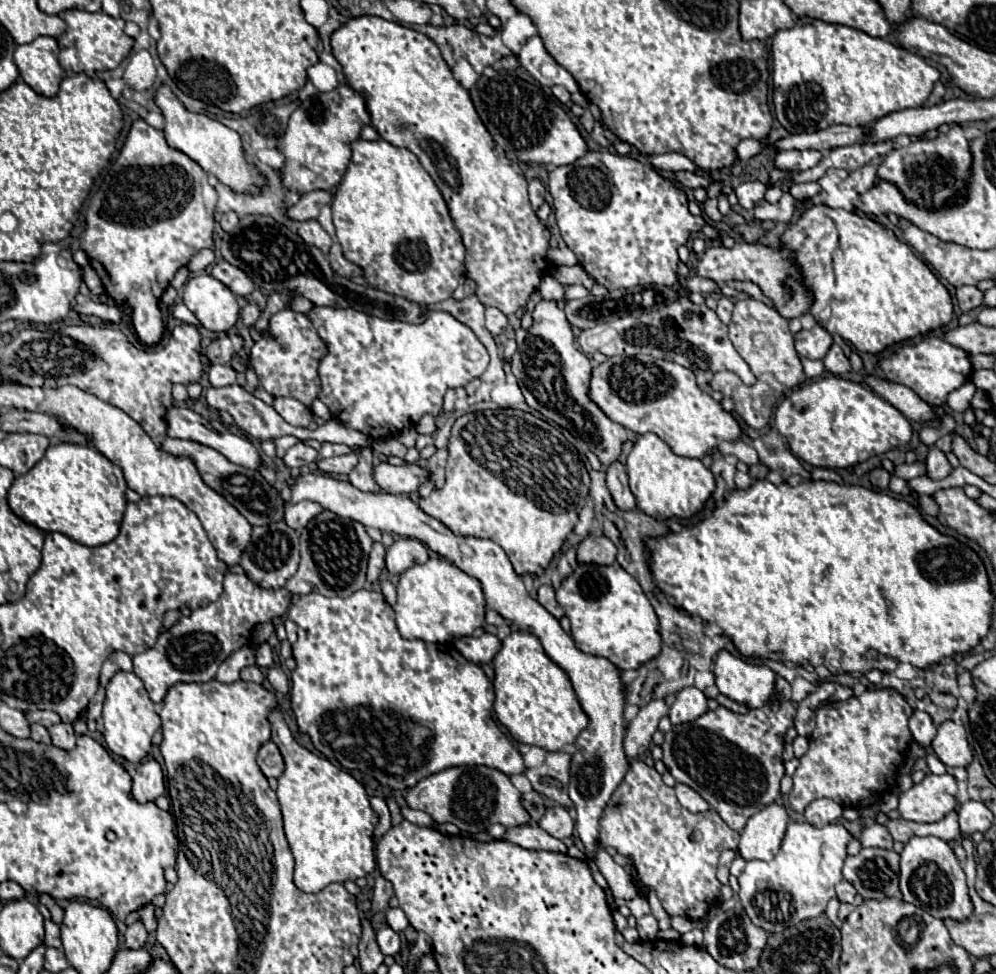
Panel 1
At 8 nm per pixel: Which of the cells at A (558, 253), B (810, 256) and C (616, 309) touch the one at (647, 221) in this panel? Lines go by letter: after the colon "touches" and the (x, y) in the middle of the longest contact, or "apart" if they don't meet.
A: touches (573, 252)
B: apart
C: touches (627, 287)

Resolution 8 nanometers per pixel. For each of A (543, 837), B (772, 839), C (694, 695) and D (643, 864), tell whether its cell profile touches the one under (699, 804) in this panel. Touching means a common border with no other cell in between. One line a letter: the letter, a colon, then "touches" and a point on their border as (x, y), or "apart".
A: apart
B: apart
C: apart
D: touches (684, 806)

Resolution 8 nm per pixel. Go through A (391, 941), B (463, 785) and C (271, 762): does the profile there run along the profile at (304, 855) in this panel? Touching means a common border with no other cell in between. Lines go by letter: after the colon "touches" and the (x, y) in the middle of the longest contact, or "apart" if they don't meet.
A: apart
B: apart
C: touches (282, 757)

